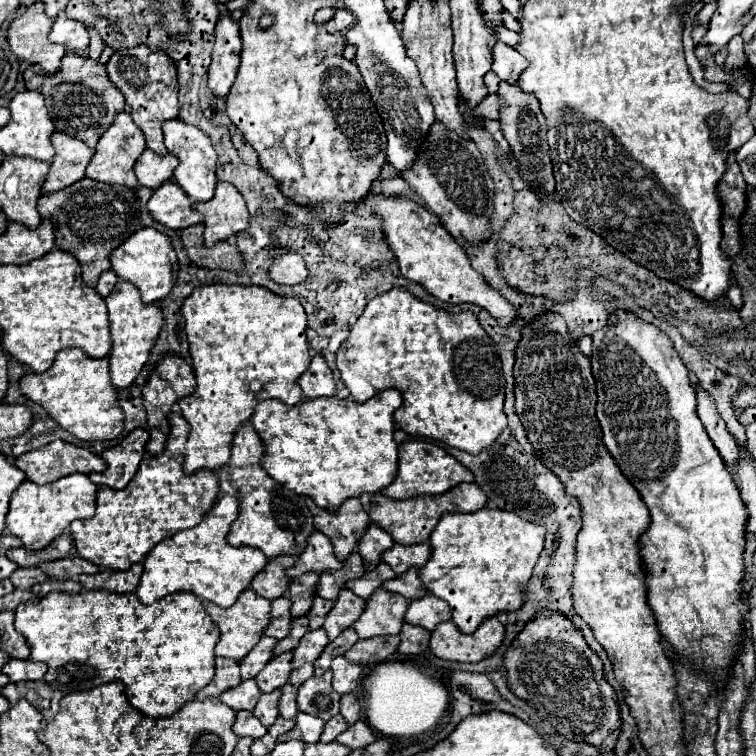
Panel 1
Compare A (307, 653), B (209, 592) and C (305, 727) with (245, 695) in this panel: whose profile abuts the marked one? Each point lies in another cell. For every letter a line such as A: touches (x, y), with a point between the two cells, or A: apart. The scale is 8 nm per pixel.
A: apart
B: apart
C: apart

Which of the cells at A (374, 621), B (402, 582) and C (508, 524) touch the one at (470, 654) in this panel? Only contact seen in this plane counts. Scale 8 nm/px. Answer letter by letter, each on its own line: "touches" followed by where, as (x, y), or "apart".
A: apart
B: apart
C: touches (475, 630)

